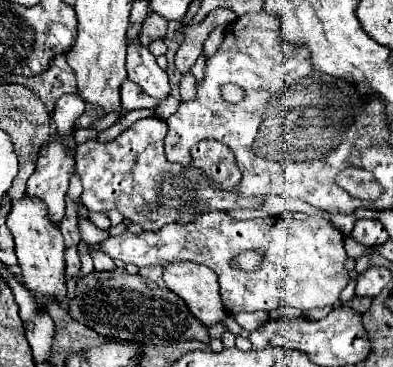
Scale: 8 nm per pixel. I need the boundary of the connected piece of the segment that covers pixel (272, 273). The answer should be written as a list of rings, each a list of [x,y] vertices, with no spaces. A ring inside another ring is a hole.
[[[206,212],[190,224],[168,224],[158,232],[124,232],[96,246],[80,242],[78,248],[88,248],[90,252],[104,250],[108,256],[138,268],[164,268],[184,260],[204,264],[212,268],[220,280],[220,294],[228,314],[254,310],[270,312],[280,306],[294,306],[300,310],[334,306],[350,280],[344,268],[346,252],[342,232],[320,216],[310,216],[306,220],[272,216],[236,222],[226,212]],[[258,248],[264,250],[264,260],[256,272],[230,268],[230,260],[236,254]]]

